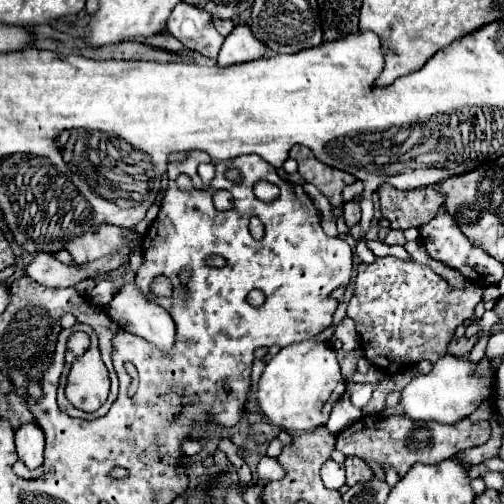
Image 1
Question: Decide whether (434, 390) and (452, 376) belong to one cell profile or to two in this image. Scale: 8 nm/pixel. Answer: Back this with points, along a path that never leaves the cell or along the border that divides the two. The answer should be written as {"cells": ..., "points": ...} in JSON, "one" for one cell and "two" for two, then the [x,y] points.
{"cells":"one","points":[[440,380]]}

